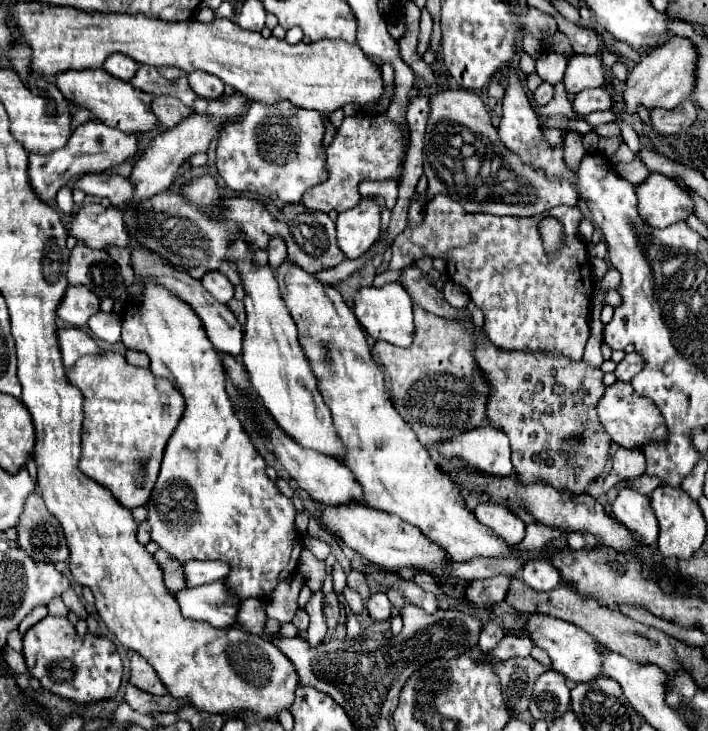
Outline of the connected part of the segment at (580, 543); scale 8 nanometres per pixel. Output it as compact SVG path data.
M568 534L568 544L572 550L580 550L580 548L594 548L596 540L592 536L586 536L586 534Z

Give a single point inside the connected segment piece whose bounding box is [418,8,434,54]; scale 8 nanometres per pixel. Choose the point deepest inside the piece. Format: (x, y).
(426, 23)

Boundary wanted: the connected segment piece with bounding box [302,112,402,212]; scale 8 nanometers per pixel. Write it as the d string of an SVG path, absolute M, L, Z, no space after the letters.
M356 114L344 118L342 126L338 128L332 144L326 148L326 166L330 178L324 184L318 184L310 188L302 204L310 210L318 212L344 212L358 204L358 184L362 180L386 180L398 176L398 164L402 156L402 144L400 144L400 130L392 124L392 120L386 114Z

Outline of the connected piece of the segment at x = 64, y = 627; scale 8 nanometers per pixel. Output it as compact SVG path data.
M46 616L38 624L34 624L24 636L22 654L32 676L38 678L46 690L80 704L114 698L122 682L122 660L116 644L90 632L80 638L66 618Z

